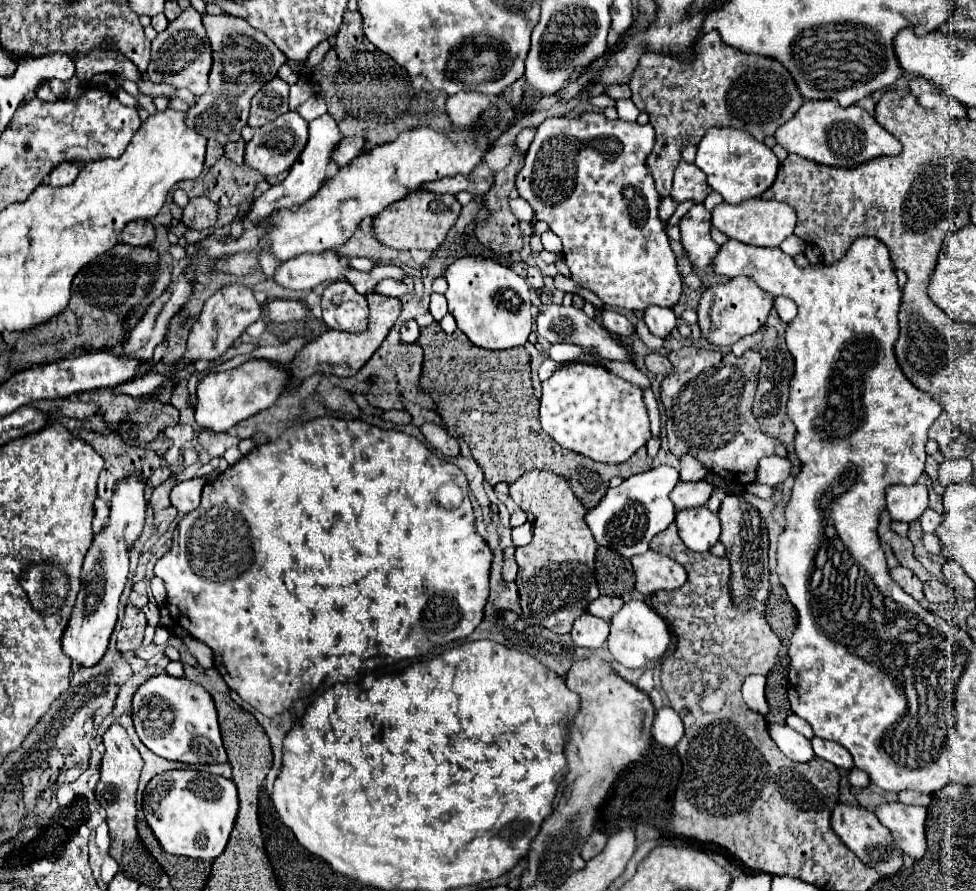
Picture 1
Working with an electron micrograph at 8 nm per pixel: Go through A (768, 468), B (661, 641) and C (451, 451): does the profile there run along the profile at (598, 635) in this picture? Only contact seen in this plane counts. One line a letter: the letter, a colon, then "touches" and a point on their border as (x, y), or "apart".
A: apart
B: touches (608, 633)
C: apart

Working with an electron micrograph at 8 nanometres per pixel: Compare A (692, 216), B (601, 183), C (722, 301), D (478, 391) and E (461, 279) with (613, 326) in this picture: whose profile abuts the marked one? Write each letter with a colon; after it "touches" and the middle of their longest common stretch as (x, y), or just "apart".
A: apart
B: touches (612, 308)
C: apart
D: apart
E: apart

